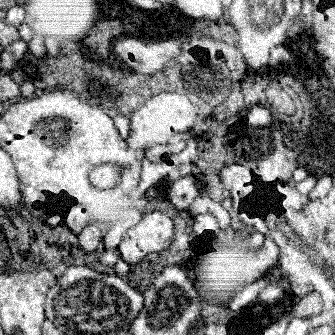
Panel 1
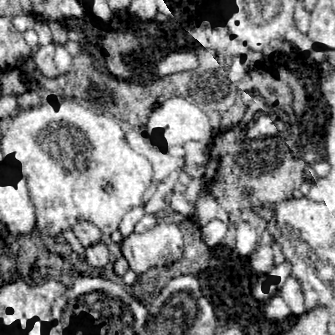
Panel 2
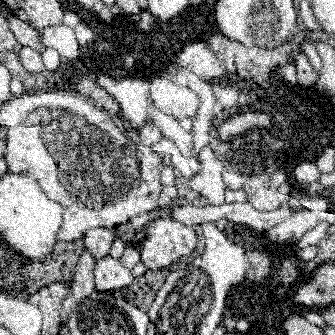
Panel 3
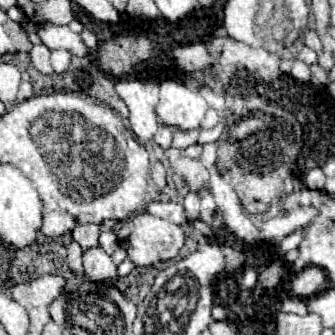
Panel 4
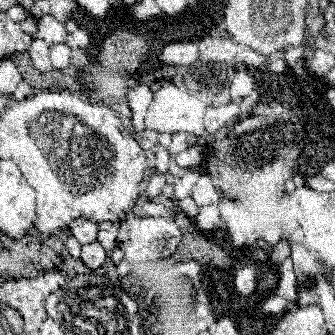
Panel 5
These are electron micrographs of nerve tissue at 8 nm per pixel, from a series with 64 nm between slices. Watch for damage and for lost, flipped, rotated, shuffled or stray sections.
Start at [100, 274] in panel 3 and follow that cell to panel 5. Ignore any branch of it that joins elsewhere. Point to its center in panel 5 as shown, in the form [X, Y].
[93, 255]

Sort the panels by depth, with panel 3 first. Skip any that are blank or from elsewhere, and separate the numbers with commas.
3, 4, 5, 2, 1

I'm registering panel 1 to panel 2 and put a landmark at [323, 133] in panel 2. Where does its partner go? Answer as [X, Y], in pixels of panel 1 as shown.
[330, 143]

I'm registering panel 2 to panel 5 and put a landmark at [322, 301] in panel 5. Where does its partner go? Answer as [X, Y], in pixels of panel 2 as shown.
[329, 311]

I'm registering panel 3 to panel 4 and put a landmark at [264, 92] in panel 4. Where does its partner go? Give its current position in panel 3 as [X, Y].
[253, 89]

